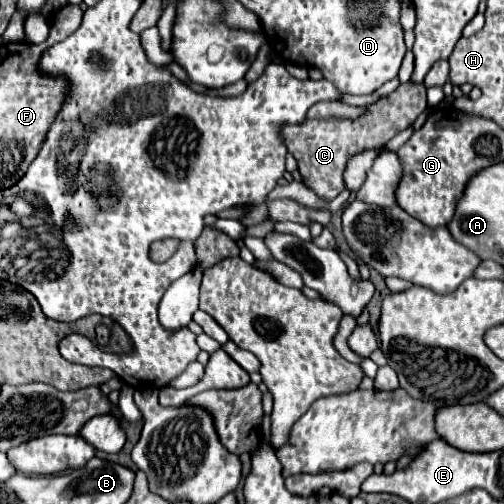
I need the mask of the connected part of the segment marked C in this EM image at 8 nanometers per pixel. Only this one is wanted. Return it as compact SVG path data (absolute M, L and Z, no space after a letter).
M403 83L387 99L371 103L359 119L305 119L299 125L283 127L283 139L287 151L297 159L301 181L323 201L333 201L343 191L343 169L351 155L385 145L395 133L411 127L413 121L427 109L425 85L423 83Z

